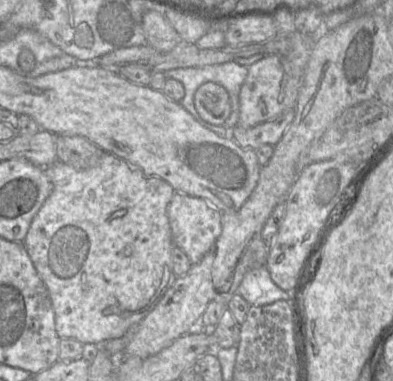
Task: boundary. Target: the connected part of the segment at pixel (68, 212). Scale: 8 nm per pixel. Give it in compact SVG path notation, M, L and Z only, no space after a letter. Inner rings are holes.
M106 152L96 166L86 170L77 170L58 160L45 169L53 183L53 190L33 218L23 244L38 275L48 289L55 312L56 332L60 339L75 339L84 345L103 345L110 340L119 339L128 330L137 327L177 279L173 270L172 249L174 244L167 215L167 208L175 190L165 180L157 176L149 176L140 168Z

